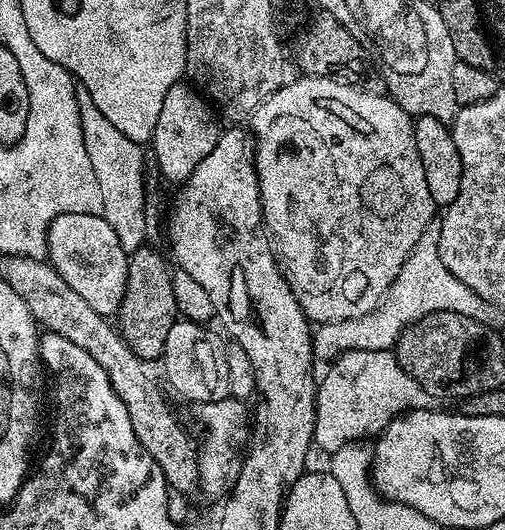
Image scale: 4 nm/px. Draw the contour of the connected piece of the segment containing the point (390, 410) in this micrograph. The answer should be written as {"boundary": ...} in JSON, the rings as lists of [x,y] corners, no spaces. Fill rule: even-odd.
{"boundary":[[[355,349],[343,353],[326,367],[329,368],[325,376],[320,376],[317,385],[317,412],[313,430],[313,447],[316,450],[335,452],[343,445],[360,440],[361,431],[370,437],[376,436],[379,431],[377,419],[387,424],[407,411],[431,411],[438,406],[438,396],[427,393],[427,389],[423,389],[423,385],[419,385],[419,381],[407,373],[392,350]],[[361,382],[373,382],[373,407],[369,407],[369,387]]]}

